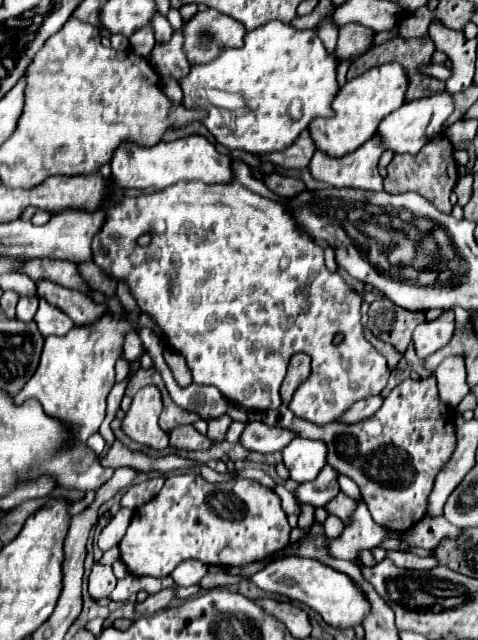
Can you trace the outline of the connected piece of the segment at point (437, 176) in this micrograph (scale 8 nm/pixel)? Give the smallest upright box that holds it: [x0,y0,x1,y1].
[385,134,459,212]

